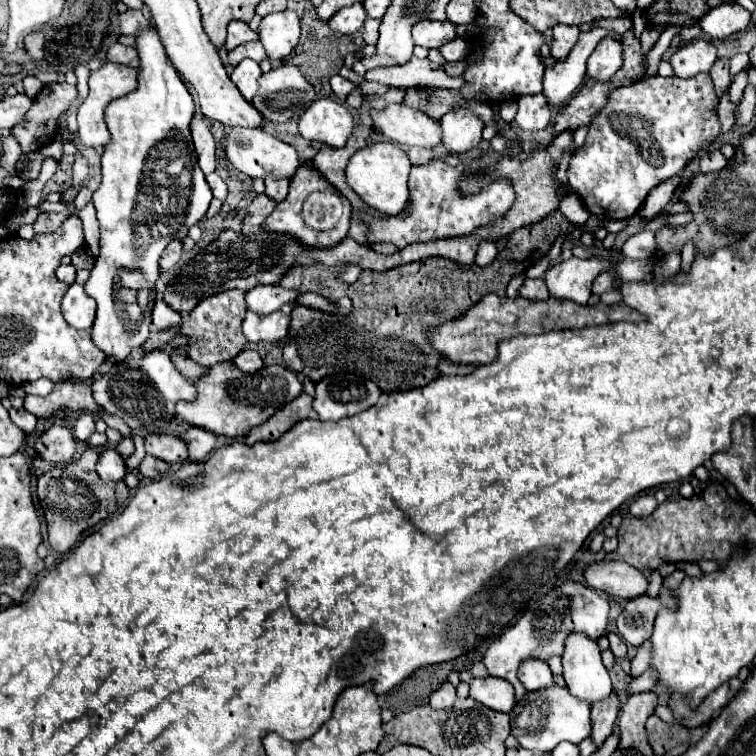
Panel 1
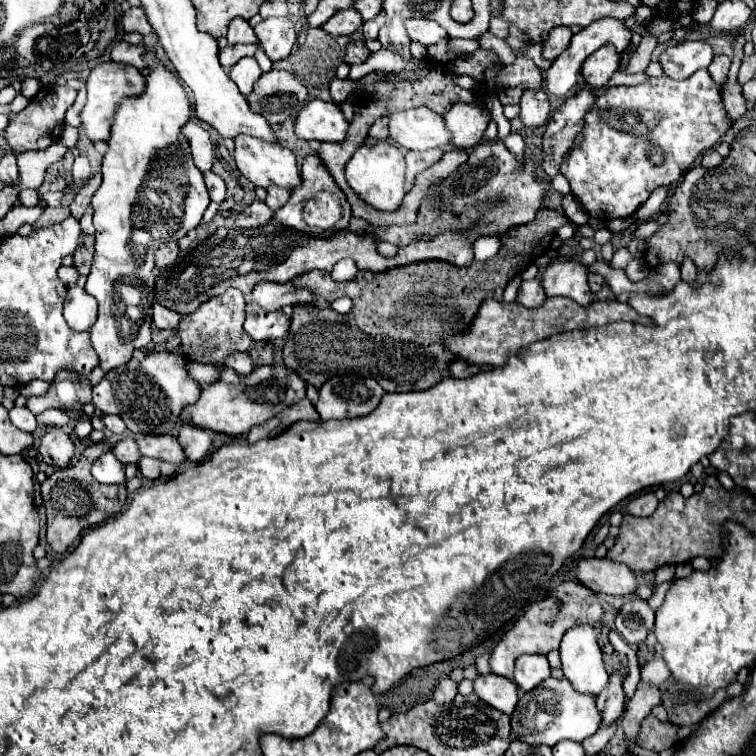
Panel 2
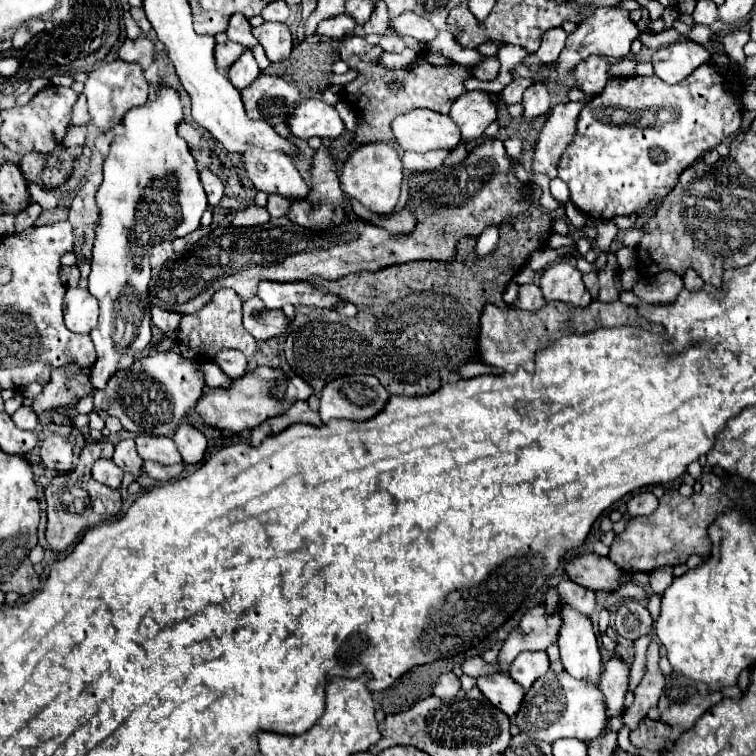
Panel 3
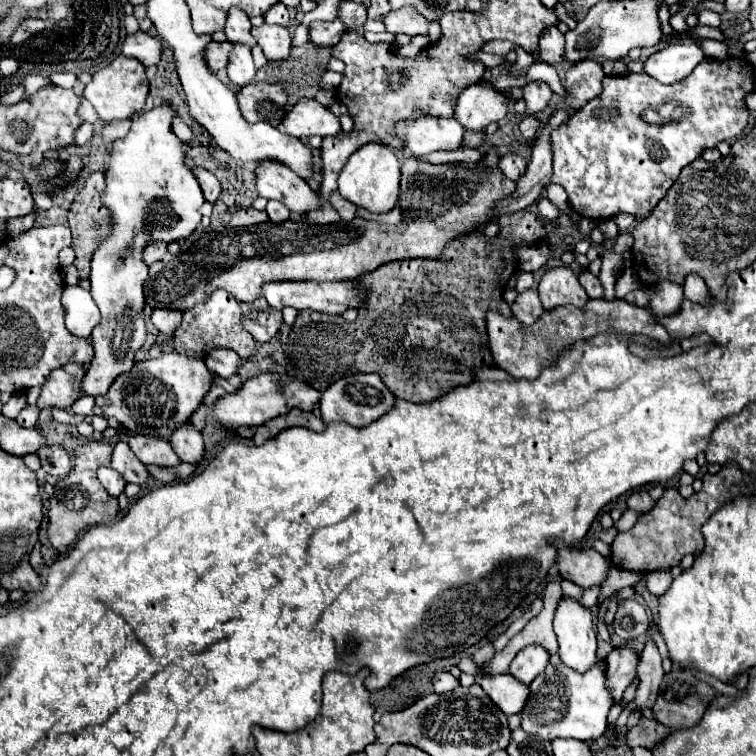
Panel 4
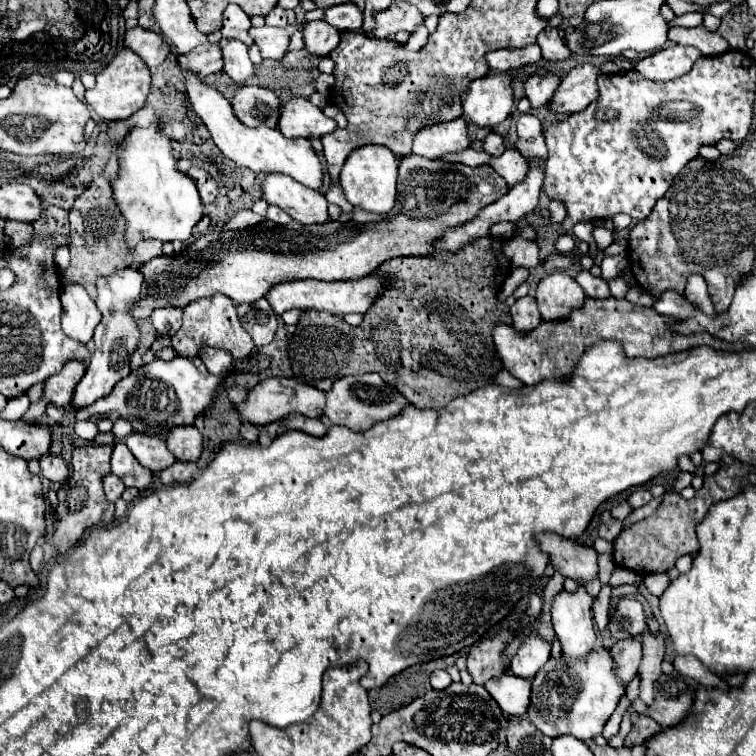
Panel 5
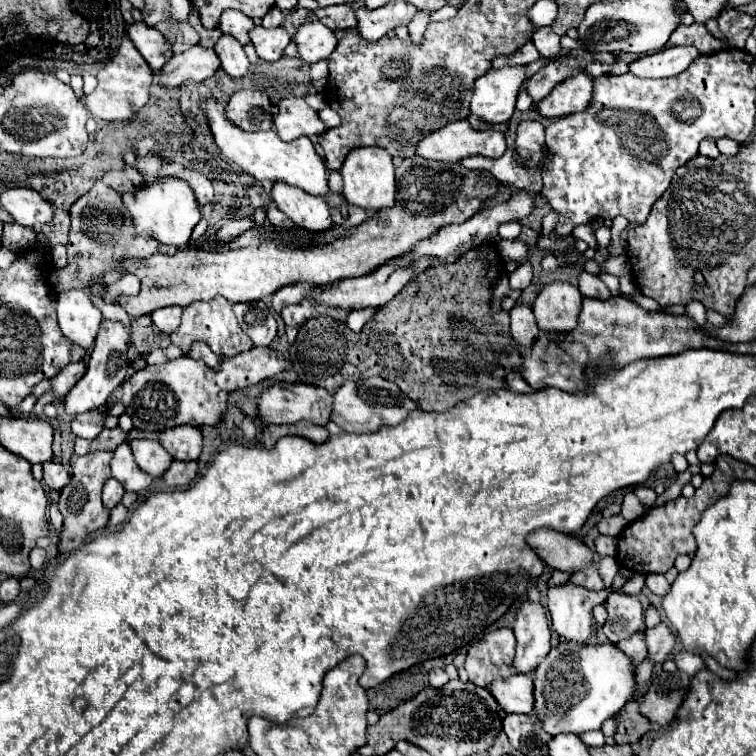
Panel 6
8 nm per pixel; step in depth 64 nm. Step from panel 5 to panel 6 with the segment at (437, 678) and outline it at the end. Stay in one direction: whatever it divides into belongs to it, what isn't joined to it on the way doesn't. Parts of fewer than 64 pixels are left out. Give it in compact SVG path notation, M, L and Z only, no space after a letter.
M432 668L432 670L430 670L428 680L430 680L430 686L440 688L440 686L444 686L446 682L449 682L450 679L448 674L446 674L442 668Z

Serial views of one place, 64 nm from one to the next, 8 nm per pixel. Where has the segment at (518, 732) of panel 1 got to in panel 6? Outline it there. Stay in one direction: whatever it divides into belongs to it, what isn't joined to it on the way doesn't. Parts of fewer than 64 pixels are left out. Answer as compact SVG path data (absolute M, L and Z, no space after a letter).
M562 640L550 650L546 660L534 672L534 708L548 734L582 734L588 730L600 730L604 720L612 718L628 700L634 698L634 688L636 672L632 658L628 658L614 644L578 646Z

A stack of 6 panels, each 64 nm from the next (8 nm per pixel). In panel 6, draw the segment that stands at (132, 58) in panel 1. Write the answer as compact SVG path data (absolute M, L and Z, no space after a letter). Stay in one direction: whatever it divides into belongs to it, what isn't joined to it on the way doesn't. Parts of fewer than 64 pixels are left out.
M144 22L132 24L128 28L128 36L154 72L158 72L174 56L170 42L156 28Z

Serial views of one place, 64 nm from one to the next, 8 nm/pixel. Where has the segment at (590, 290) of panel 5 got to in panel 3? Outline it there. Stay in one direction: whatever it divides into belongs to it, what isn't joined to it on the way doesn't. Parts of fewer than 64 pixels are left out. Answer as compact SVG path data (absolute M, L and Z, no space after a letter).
M596 272L584 274L584 276L582 276L582 280L584 280L584 286L588 288L588 292L590 292L592 299L595 300L598 298L598 274L596 274Z

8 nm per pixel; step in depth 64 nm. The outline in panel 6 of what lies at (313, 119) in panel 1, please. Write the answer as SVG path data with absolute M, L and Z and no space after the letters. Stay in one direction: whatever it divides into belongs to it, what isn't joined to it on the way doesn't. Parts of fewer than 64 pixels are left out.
M284 98L278 102L278 114L274 116L274 130L284 140L296 140L300 136L314 138L326 130L318 112L312 110L304 98Z

